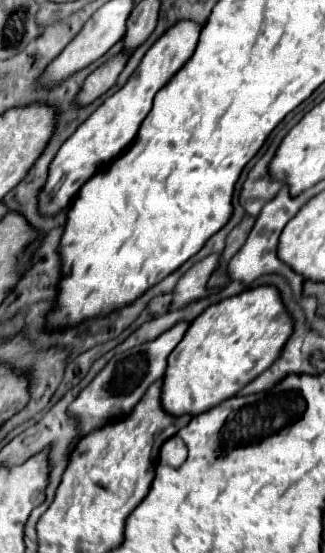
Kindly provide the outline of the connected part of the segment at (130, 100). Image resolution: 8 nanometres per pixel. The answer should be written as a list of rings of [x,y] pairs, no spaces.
[[[184,20],[184,22],[176,22],[168,32],[164,32],[154,46],[146,52],[146,56],[142,58],[140,66],[134,70],[134,74],[128,78],[128,82],[110,98],[106,98],[96,112],[78,126],[78,130],[62,144],[62,148],[58,150],[56,158],[50,164],[50,172],[48,172],[48,182],[40,194],[40,212],[44,216],[54,216],[58,214],[62,208],[70,206],[74,196],[78,194],[78,190],[98,172],[102,170],[108,162],[112,162],[114,158],[120,156],[120,152],[124,152],[124,148],[134,140],[134,136],[138,134],[138,128],[142,124],[142,120],[146,118],[146,114],[152,108],[152,98],[156,96],[156,92],[190,60],[190,56],[196,50],[198,38],[200,38],[200,30],[202,26],[192,22],[192,20]]]

